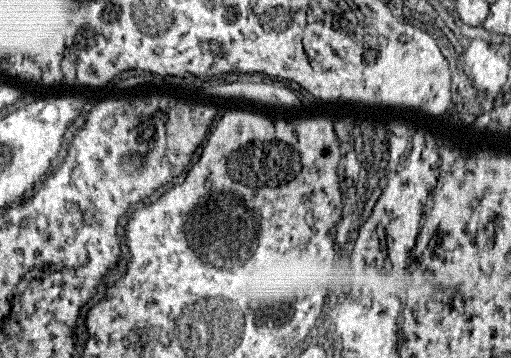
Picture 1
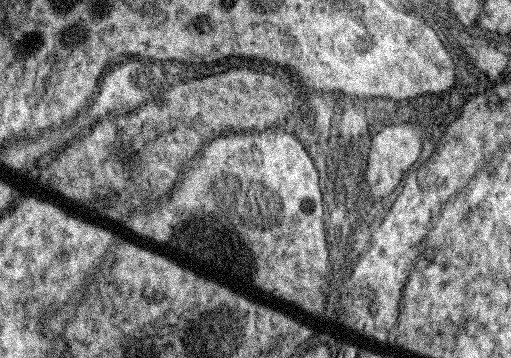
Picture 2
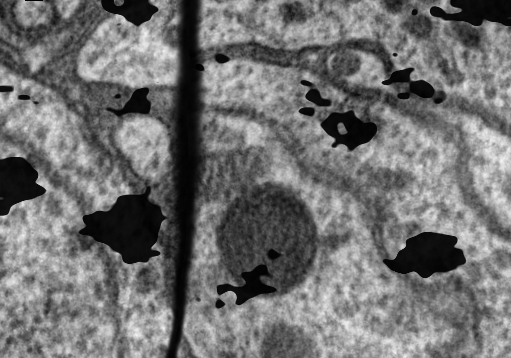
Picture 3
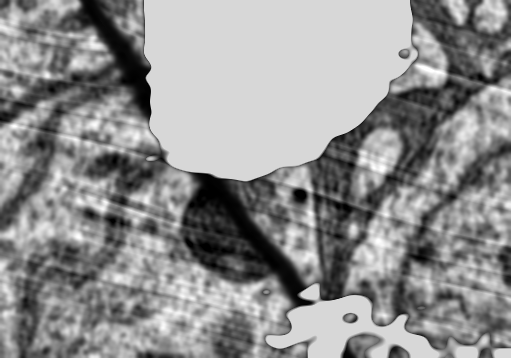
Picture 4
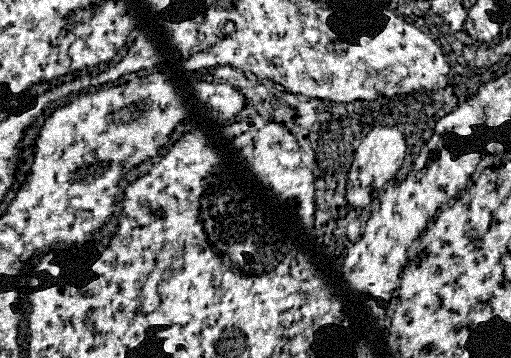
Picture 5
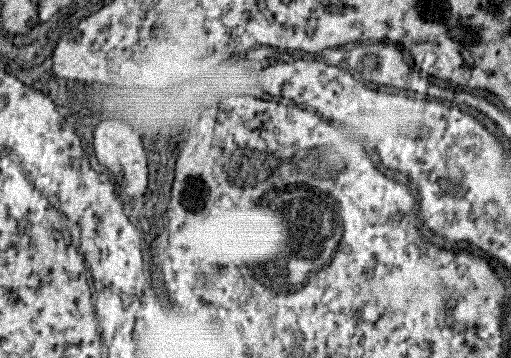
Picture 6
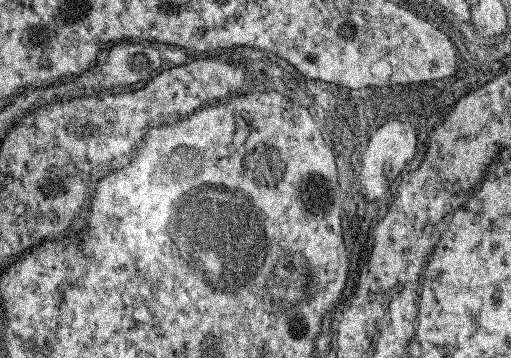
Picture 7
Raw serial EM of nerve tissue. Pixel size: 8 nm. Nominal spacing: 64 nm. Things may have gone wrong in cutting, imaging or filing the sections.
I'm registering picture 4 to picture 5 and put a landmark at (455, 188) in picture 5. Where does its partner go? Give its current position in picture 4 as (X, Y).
(449, 192)

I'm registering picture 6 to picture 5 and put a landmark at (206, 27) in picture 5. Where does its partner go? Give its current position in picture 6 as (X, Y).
(278, 7)

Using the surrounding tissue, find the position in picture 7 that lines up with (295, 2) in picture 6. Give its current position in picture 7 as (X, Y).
(215, 2)

